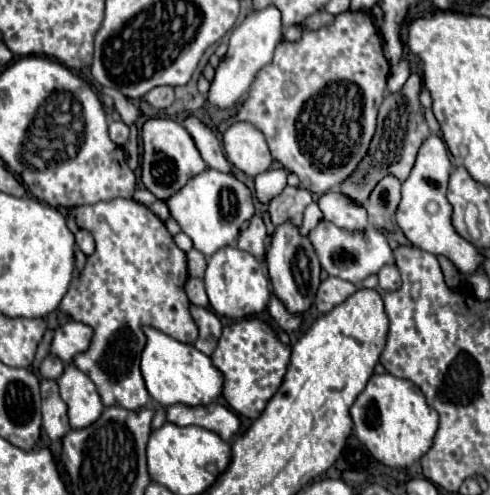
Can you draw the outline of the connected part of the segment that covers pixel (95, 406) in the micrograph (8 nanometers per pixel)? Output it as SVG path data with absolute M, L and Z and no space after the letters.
M69 364L63 376L57 380L59 392L69 408L69 424L73 430L91 426L103 412L103 402L95 390L95 384L73 364Z

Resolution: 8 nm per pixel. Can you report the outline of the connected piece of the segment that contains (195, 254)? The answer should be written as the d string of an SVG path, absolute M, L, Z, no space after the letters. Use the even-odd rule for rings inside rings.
M191 248L191 250L187 252L187 268L189 268L189 276L191 276L191 278L203 278L203 268L205 268L205 266L207 266L205 256L203 256L199 250Z

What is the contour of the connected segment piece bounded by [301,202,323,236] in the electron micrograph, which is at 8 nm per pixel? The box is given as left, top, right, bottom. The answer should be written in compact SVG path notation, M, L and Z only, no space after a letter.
M311 202L305 208L305 216L303 216L303 224L301 224L301 234L309 234L311 228L315 228L315 224L319 224L319 220L323 218L323 212L319 212L319 204Z

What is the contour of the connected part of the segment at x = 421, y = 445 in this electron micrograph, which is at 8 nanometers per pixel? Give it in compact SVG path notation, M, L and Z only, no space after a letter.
M373 374L365 390L351 406L355 436L367 450L389 468L409 468L419 462L431 448L439 428L439 414L427 404L423 392L409 380L385 374Z

